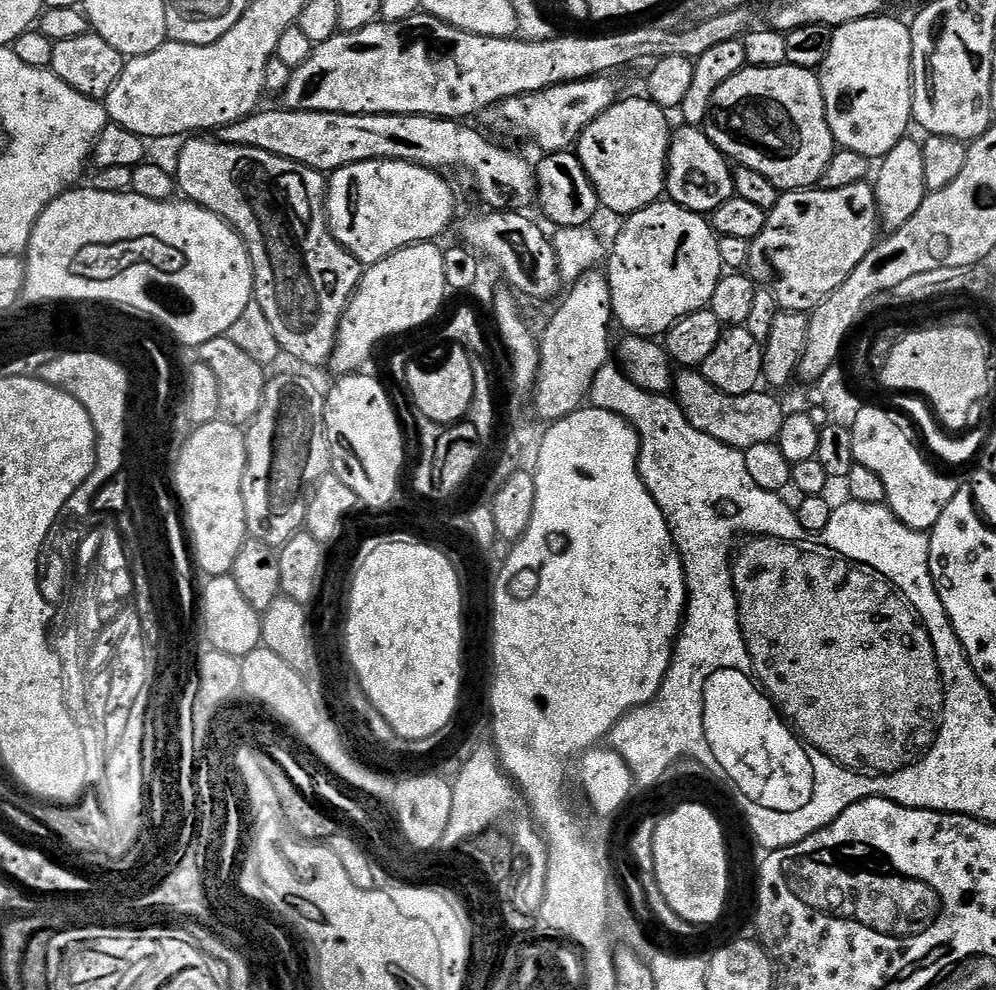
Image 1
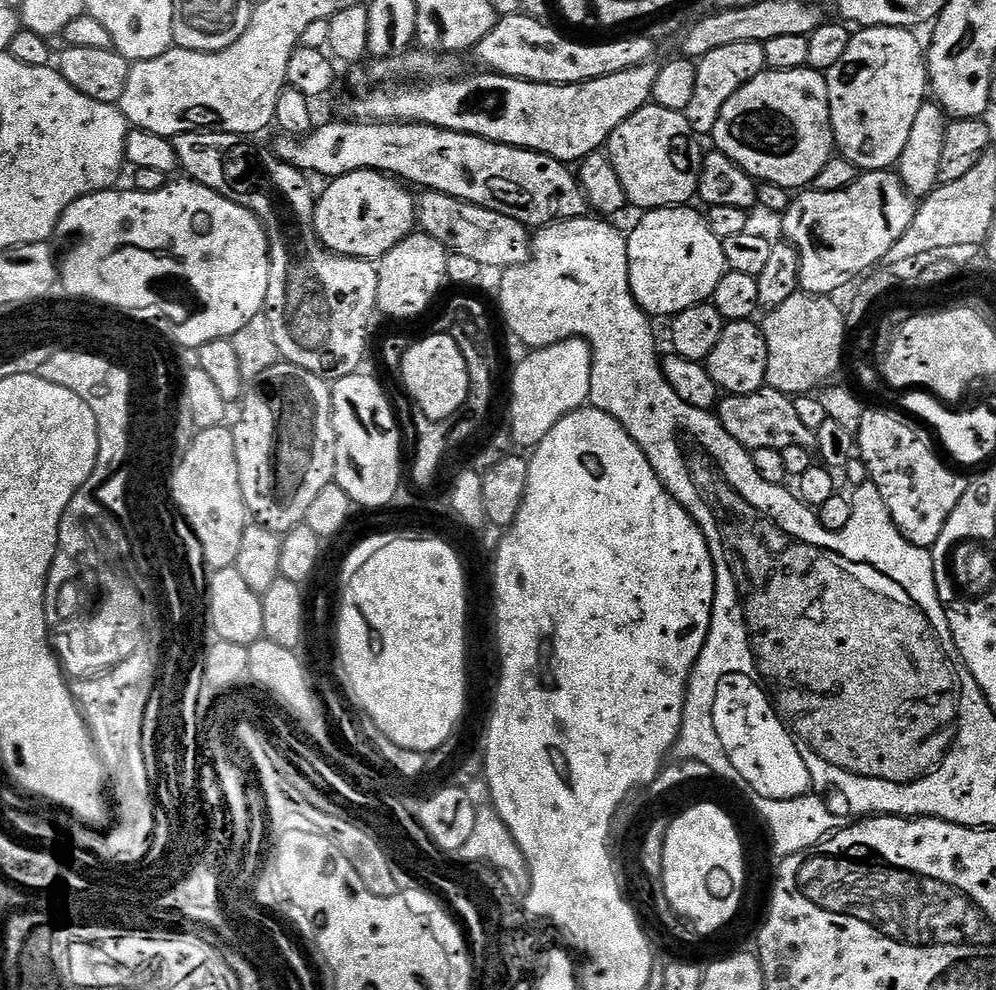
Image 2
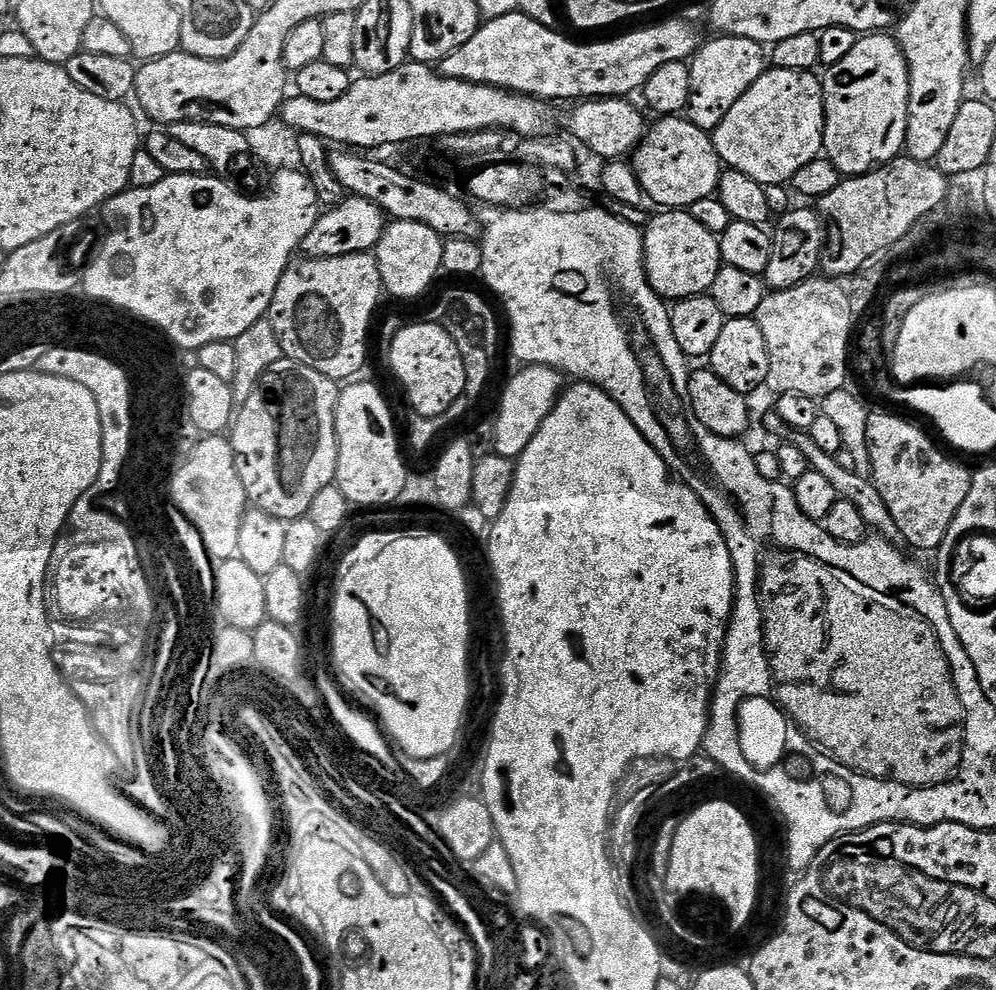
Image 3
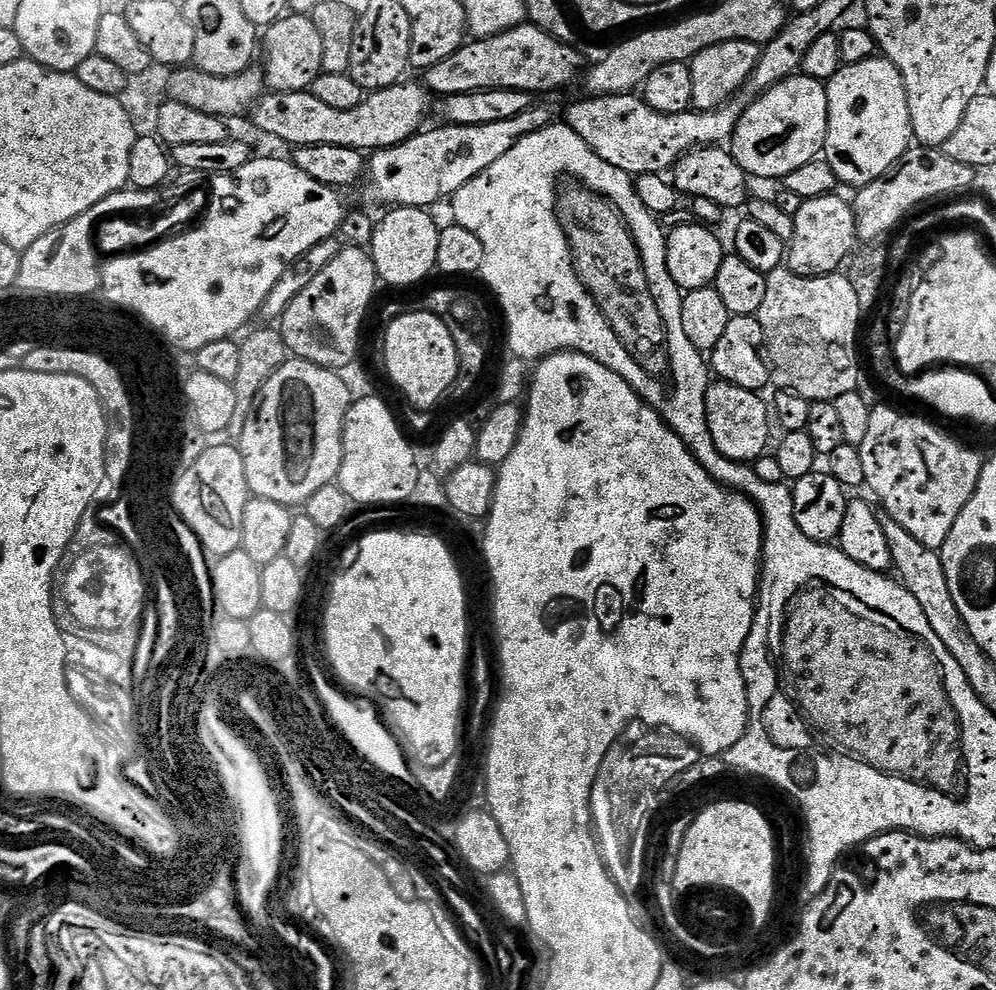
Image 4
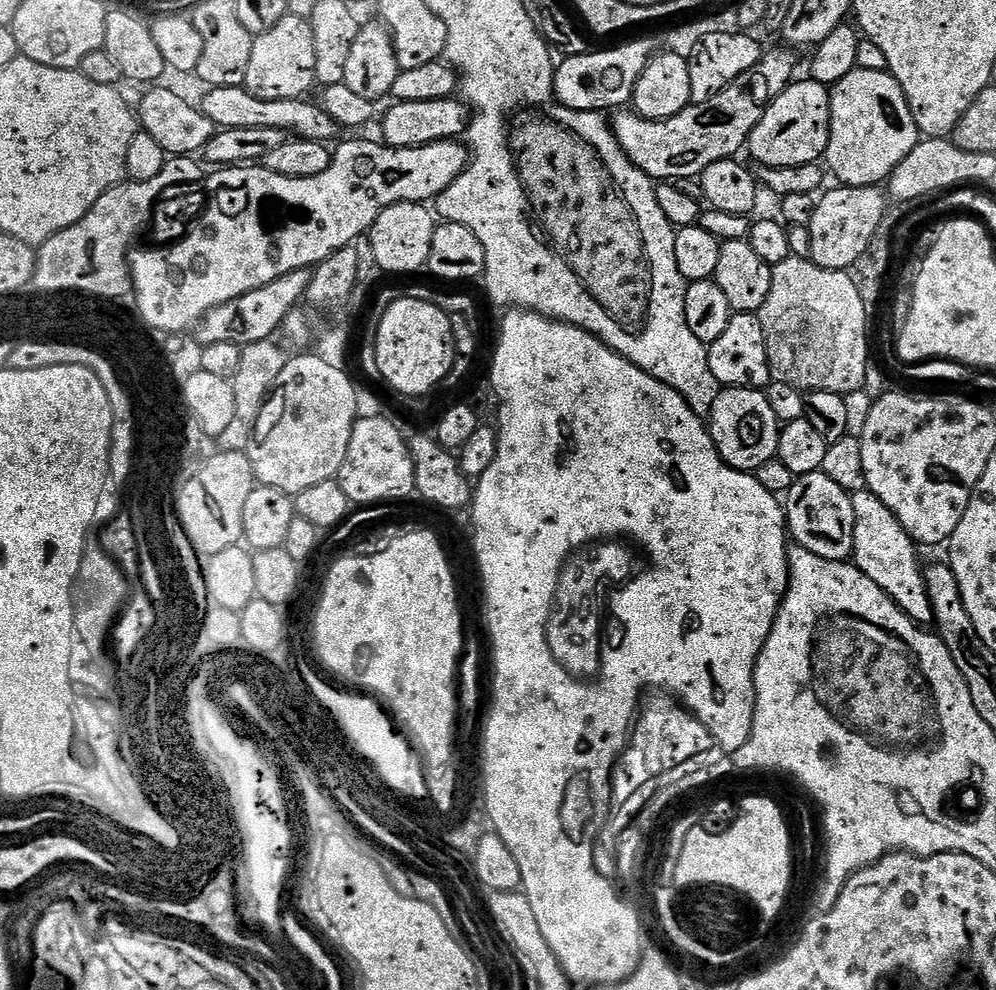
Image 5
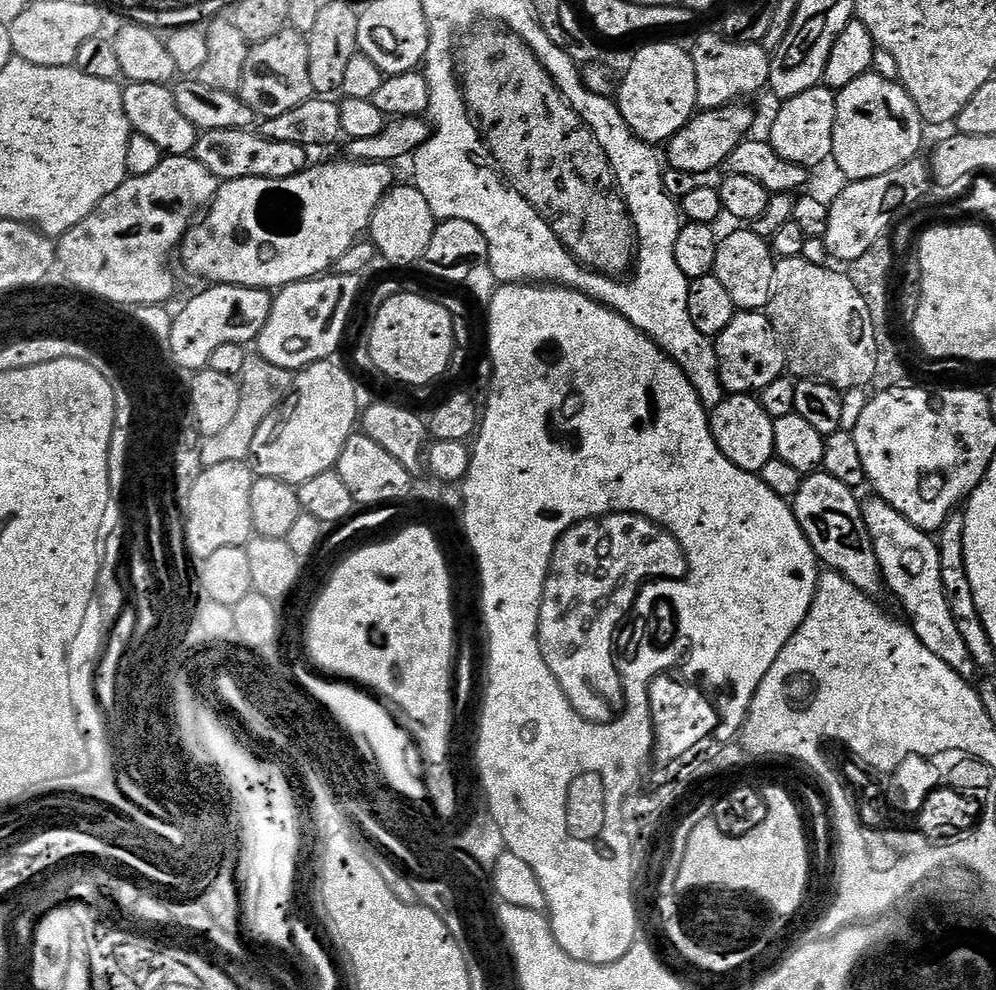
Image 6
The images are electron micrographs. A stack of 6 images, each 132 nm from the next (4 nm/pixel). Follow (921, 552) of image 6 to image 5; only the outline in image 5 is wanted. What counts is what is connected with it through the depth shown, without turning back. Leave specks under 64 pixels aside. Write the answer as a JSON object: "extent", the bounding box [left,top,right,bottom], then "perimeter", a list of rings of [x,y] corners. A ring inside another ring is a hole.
{"extent":[851,491,933,626],"perimeter":[[[856,491],[851,497],[855,516],[852,560],[856,568],[862,570],[912,621],[921,626],[931,625],[933,606],[916,542],[902,529],[890,508],[872,491]]]}

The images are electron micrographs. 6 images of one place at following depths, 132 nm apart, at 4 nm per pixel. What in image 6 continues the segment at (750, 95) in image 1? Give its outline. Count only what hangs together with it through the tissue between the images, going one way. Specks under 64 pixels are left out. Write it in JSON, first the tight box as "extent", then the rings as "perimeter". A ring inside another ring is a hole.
{"extent":[770,87,836,169],"perimeter":[[[818,87],[806,90],[806,94],[798,94],[798,98],[790,98],[779,105],[776,117],[772,120],[772,136],[770,142],[786,162],[794,162],[798,166],[811,169],[821,162],[822,158],[832,155],[834,142],[834,118],[836,117],[836,92],[831,88]]]}

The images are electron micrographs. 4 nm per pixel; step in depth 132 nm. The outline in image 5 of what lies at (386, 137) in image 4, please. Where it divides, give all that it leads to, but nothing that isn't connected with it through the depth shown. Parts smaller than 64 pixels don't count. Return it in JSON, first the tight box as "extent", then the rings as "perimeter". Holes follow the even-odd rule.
{"extent":[198,87,338,142],"perimeter":[[[244,87],[208,88],[204,101],[199,101],[198,107],[216,124],[217,129],[249,128],[250,126],[270,126],[274,130],[282,130],[301,140],[323,140],[332,142],[337,139],[338,126],[330,114],[320,107],[319,103],[307,104],[307,99],[287,100],[286,102],[266,102],[262,98],[254,98]]]}

